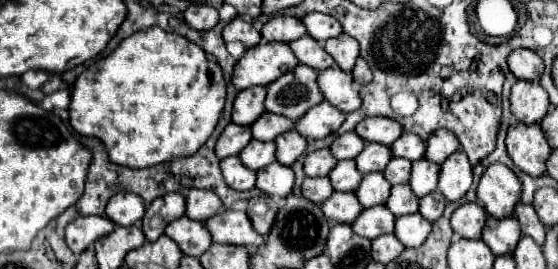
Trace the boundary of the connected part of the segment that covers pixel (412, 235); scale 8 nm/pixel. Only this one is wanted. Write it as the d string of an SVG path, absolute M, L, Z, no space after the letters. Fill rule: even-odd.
M418 212L416 214L408 214L408 216L400 216L396 218L396 228L394 228L394 236L406 246L406 248L416 248L422 246L426 236L430 234L432 224L428 220L424 220Z

